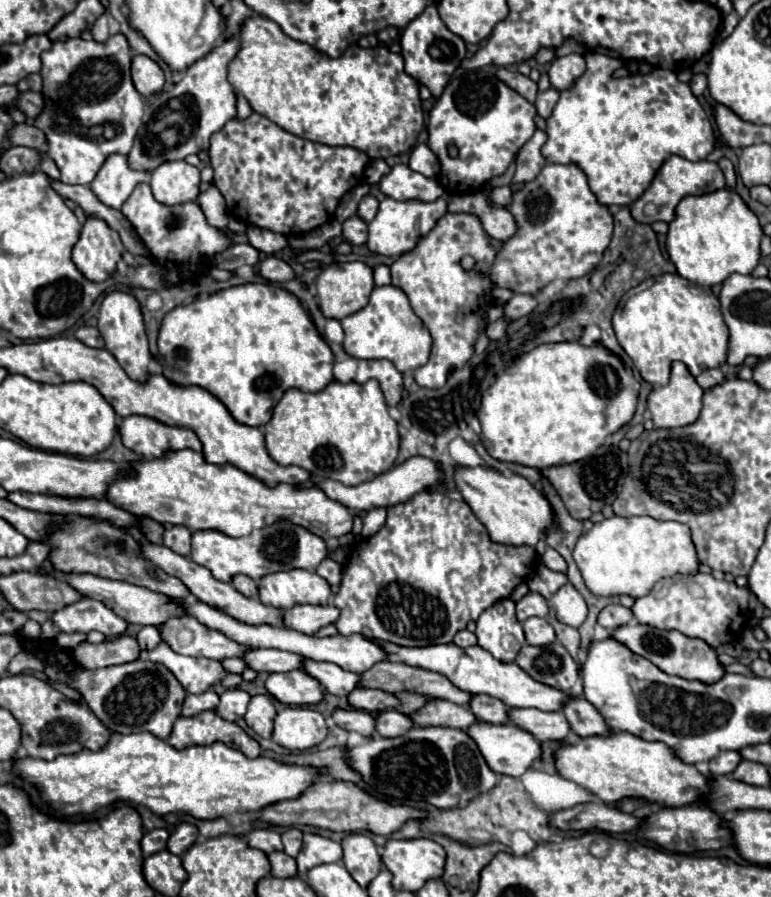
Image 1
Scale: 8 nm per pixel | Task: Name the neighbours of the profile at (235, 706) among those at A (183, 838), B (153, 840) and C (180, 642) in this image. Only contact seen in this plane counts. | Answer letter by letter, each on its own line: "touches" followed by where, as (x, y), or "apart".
A: apart
B: apart
C: apart

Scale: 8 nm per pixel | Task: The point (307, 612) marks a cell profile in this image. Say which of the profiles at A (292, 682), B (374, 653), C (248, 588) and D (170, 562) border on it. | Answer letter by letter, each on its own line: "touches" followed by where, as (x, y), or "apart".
A: apart
B: touches (298, 631)
C: apart
D: touches (283, 618)

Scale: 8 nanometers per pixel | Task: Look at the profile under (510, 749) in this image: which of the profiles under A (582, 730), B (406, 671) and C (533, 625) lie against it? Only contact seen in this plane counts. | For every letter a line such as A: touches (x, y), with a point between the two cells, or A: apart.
A: apart
B: apart
C: apart

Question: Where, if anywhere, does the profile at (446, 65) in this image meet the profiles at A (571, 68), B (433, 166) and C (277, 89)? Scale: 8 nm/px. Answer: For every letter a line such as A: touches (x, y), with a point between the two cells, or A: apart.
A: apart
B: apart
C: touches (405, 70)

